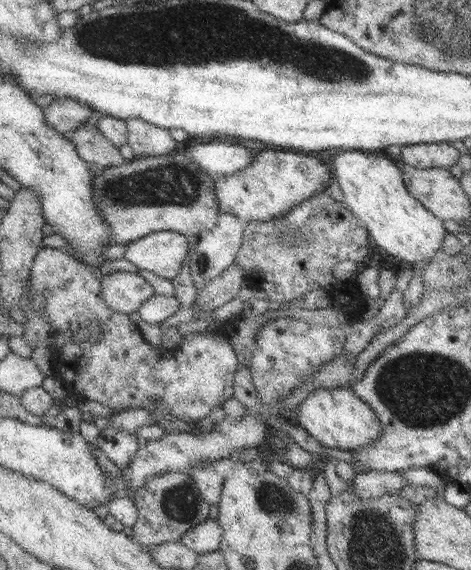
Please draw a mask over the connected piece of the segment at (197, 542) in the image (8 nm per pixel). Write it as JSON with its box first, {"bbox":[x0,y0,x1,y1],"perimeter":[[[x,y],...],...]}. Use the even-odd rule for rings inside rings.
{"bbox":[180,519,224,554],"perimeter":[[[206,519],[195,527],[188,529],[180,543],[186,548],[192,549],[196,554],[206,554],[217,551],[220,548],[224,531],[214,519]]]}

